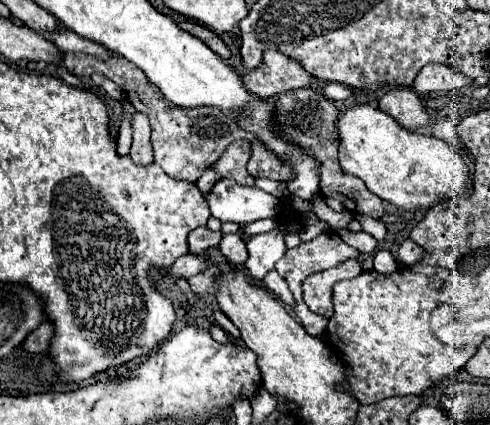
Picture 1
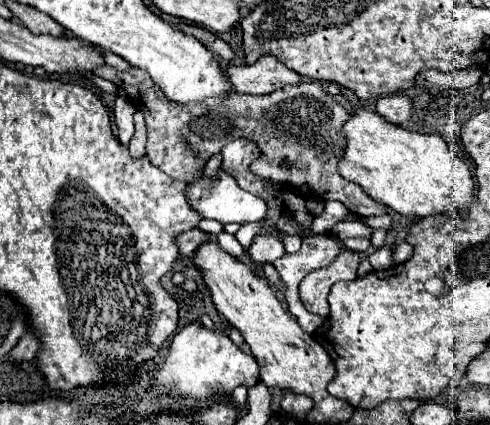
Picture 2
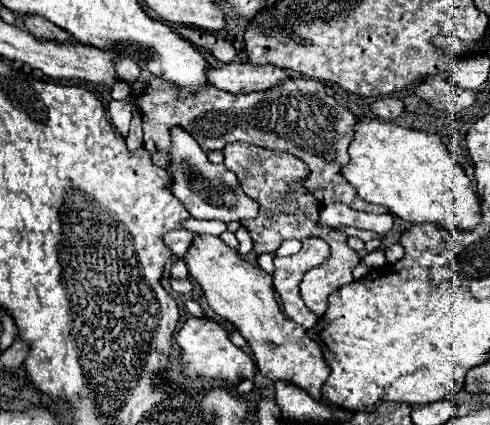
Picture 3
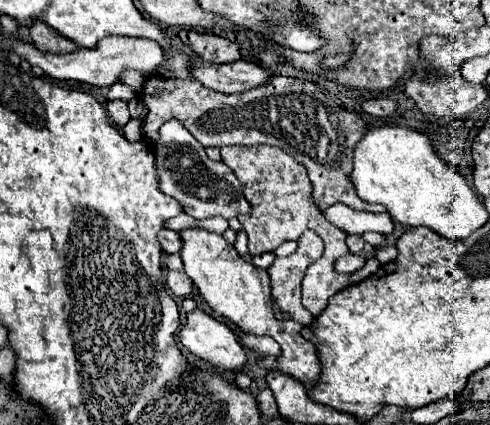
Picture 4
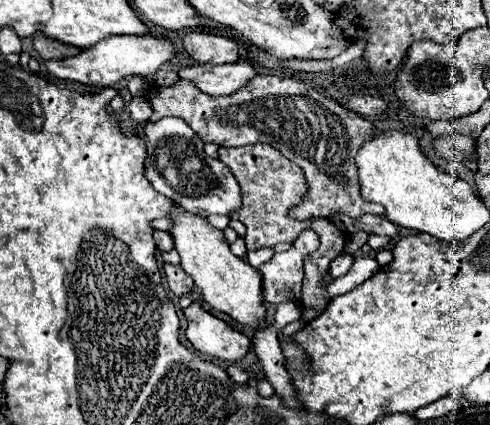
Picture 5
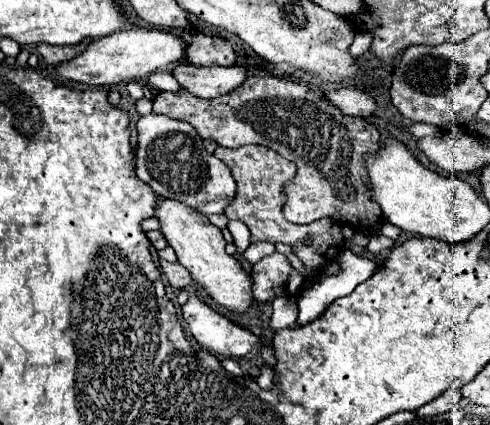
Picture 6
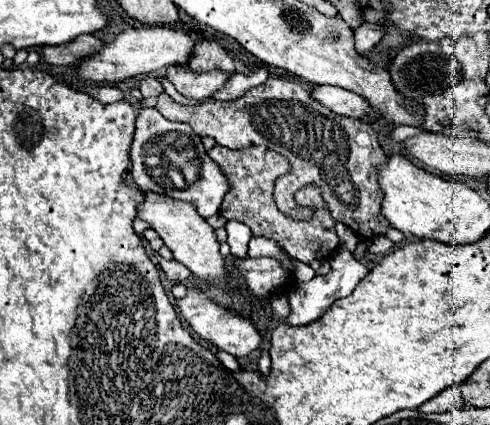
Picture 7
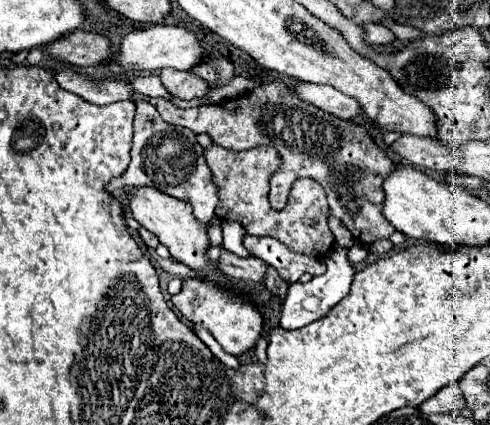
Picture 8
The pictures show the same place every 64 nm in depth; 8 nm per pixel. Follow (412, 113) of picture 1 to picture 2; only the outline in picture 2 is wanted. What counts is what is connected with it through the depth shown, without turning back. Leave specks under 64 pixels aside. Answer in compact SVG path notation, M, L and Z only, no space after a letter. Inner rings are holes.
M390 94L384 98L378 98L376 102L376 112L386 118L392 124L404 124L410 120L412 112L412 102L404 94Z

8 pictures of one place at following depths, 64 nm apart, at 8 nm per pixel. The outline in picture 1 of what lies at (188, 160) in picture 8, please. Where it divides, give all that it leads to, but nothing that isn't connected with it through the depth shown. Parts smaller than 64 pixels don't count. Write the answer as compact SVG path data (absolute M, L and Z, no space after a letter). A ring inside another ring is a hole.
M218 180L208 194L204 194L204 200L208 202L210 216L218 218L220 222L236 222L236 224L250 224L254 220L262 218L276 218L276 196L260 190L260 188L248 188L240 186L234 180Z

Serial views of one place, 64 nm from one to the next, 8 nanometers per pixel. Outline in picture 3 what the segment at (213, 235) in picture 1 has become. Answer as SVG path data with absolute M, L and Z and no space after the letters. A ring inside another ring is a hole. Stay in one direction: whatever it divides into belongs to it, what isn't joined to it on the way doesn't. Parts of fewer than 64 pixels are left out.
M172 230L172 232L166 232L164 234L164 244L170 248L170 252L174 254L174 256L178 256L178 258L182 258L184 254L186 254L186 250L188 250L188 244L192 242L192 232L188 232L188 230Z

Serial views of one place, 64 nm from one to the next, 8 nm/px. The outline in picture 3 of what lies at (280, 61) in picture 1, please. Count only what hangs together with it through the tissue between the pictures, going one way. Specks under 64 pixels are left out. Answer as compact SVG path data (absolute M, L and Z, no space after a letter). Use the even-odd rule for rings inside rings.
M232 62L218 68L210 68L206 72L208 84L216 86L218 90L240 94L240 92L256 92L256 90L268 90L276 86L276 82L282 82L286 72L276 66L254 66L250 62Z

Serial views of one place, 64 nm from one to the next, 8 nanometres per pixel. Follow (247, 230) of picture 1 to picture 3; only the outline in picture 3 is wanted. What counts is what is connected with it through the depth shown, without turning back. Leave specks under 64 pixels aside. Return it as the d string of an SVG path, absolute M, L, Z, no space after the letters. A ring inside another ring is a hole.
M240 228L240 230L236 232L236 238L238 238L238 252L240 252L240 254L248 254L248 252L252 250L252 240L250 240L248 232L246 232L244 228Z

